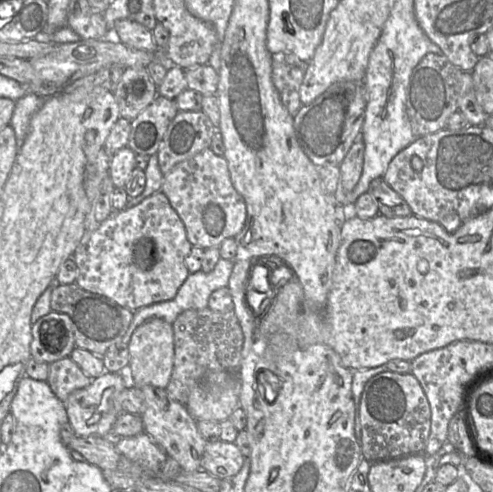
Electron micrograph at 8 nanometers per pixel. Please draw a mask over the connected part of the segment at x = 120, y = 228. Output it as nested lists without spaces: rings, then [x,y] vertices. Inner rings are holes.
[[[158,191],[138,205],[114,211],[105,221],[88,228],[72,258],[78,267],[75,283],[136,311],[175,298],[190,274],[185,258],[193,245],[167,196]]]

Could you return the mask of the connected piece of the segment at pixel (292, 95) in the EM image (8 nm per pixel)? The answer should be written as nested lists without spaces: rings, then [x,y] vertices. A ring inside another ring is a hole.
[[[274,56],[272,62],[272,81],[279,92],[283,105],[292,117],[303,106],[299,95],[303,78],[304,69],[287,65],[280,57]]]

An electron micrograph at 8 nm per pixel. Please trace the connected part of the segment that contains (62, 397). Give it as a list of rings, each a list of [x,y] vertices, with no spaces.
[[[69,357],[50,363],[48,366],[46,382],[53,394],[62,402],[67,400],[71,392],[86,387],[92,380]]]

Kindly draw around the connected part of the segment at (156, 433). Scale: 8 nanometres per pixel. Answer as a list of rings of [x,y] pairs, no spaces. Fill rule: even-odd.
[[[145,385],[140,388],[144,395],[145,409],[140,414],[143,431],[159,445],[168,456],[175,459],[182,471],[193,472],[201,469],[201,459],[207,441],[201,436],[197,421],[185,406],[172,399],[165,388]]]

